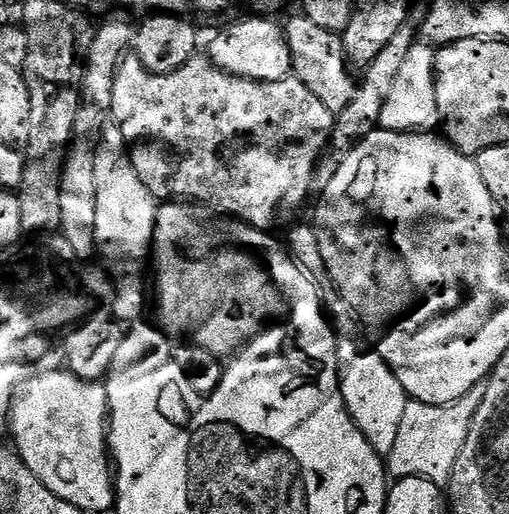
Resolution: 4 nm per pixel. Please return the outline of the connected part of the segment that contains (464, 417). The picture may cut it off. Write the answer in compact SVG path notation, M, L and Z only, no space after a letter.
M483 388L471 389L461 401L454 405L427 405L409 400L406 415L402 417L402 428L394 451L386 455L386 468L393 478L421 477L430 479L435 485L444 487L452 478L458 455L466 447L474 415L484 398Z

